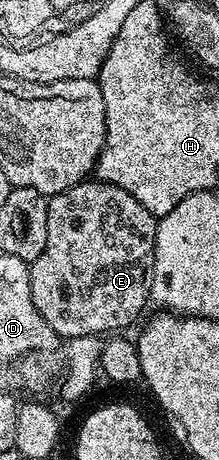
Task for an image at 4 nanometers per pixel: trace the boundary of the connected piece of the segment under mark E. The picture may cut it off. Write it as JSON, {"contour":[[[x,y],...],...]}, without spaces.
{"contour":[[[98,179],[80,181],[79,184],[69,187],[65,191],[56,193],[47,202],[47,214],[49,215],[49,235],[45,238],[45,251],[37,255],[37,259],[30,262],[29,287],[33,291],[35,305],[42,311],[44,319],[50,323],[56,338],[70,339],[73,337],[99,337],[111,335],[116,331],[127,331],[131,324],[143,313],[143,308],[151,301],[151,272],[155,262],[155,236],[157,235],[158,220],[129,191],[125,191],[116,185],[110,185]]]}

